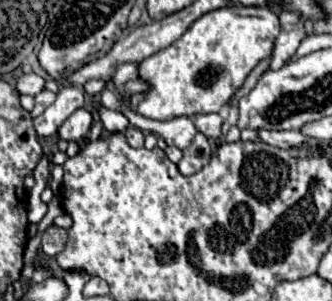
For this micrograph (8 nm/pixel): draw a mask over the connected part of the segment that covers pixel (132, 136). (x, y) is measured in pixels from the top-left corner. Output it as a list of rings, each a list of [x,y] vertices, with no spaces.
[[[129,125],[127,129],[125,129],[125,137],[127,137],[127,143],[131,145],[131,147],[143,147],[143,131],[141,129],[137,129],[137,127],[133,127],[133,125]]]

